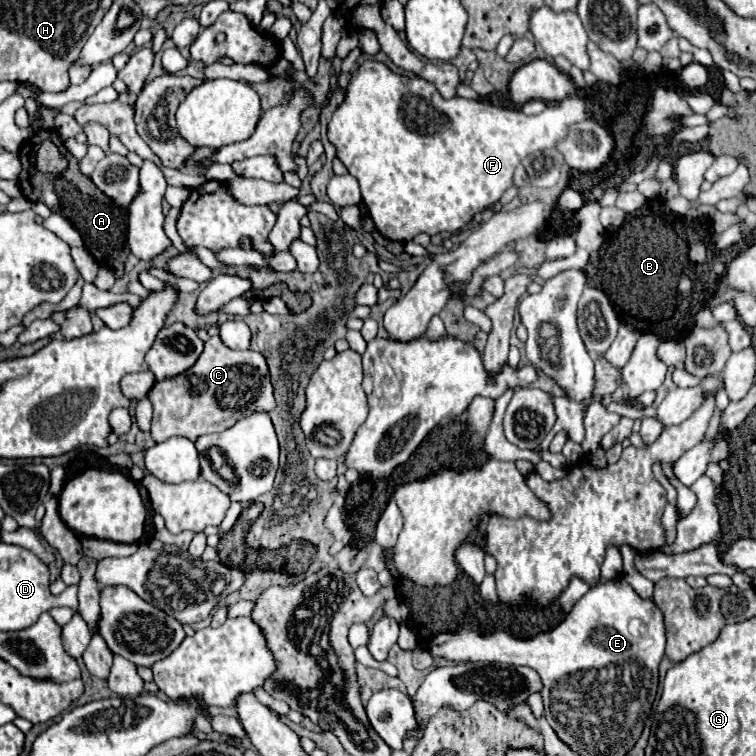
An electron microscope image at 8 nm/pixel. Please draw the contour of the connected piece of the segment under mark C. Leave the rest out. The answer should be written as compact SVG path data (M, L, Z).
M220 337L206 341L204 353L184 375L158 381L148 393L148 399L154 407L150 429L154 443L162 443L174 435L196 441L202 435L230 429L236 421L256 411L272 411L276 407L264 355L256 351L234 351Z

